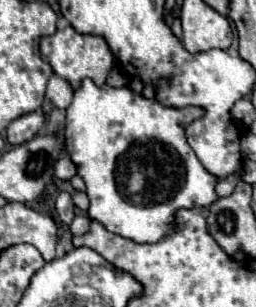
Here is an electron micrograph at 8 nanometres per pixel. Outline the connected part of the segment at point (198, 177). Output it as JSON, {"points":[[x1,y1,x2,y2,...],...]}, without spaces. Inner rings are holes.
{"points":[[89,78,83,80,81,88,75,92,73,102,67,108,67,128,65,144,69,158,77,166,77,174,87,186,87,196,91,200,89,218,101,222,109,232,129,238,133,242,159,242,173,228,173,216,179,208,211,206,217,200,215,184,217,178,209,174,195,152,187,144,185,130,181,122,191,122,191,110,167,108,155,100,147,100,129,88,95,86]]}

